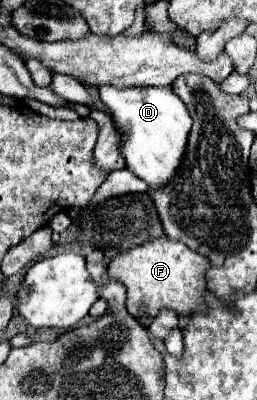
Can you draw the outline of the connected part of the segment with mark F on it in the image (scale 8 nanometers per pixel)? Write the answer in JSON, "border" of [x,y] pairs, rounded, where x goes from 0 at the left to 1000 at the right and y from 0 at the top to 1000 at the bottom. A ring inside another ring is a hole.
{"border":[[[630,590],[615,600],[584,600],[537,620],[514,620],[482,635],[459,635],[420,660],[420,690],[451,705],[475,705],[498,730],[490,770],[498,780],[576,820],[584,800],[615,790],[623,775],[654,770],[700,790],[747,790],[763,780],[802,775],[802,675],[817,650],[739,625],[716,605],[654,600]]]}

